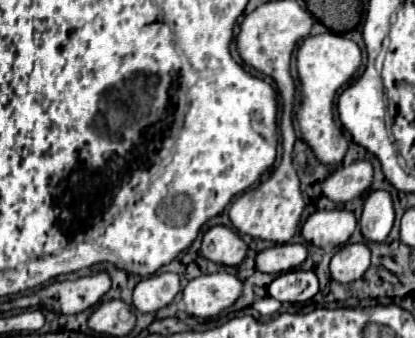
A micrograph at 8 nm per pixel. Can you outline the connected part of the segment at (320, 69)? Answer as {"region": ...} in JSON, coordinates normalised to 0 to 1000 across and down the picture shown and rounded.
{"region":[[[783,95],[769,107],[745,107],[716,148],[716,213],[730,260],[730,290],[716,325],[720,379],[730,414],[749,432],[764,473],[783,491],[822,485],[836,450],[841,426],[802,355],[802,290],[807,272],[865,213],[865,201],[870,201],[865,136],[822,101]]]}

